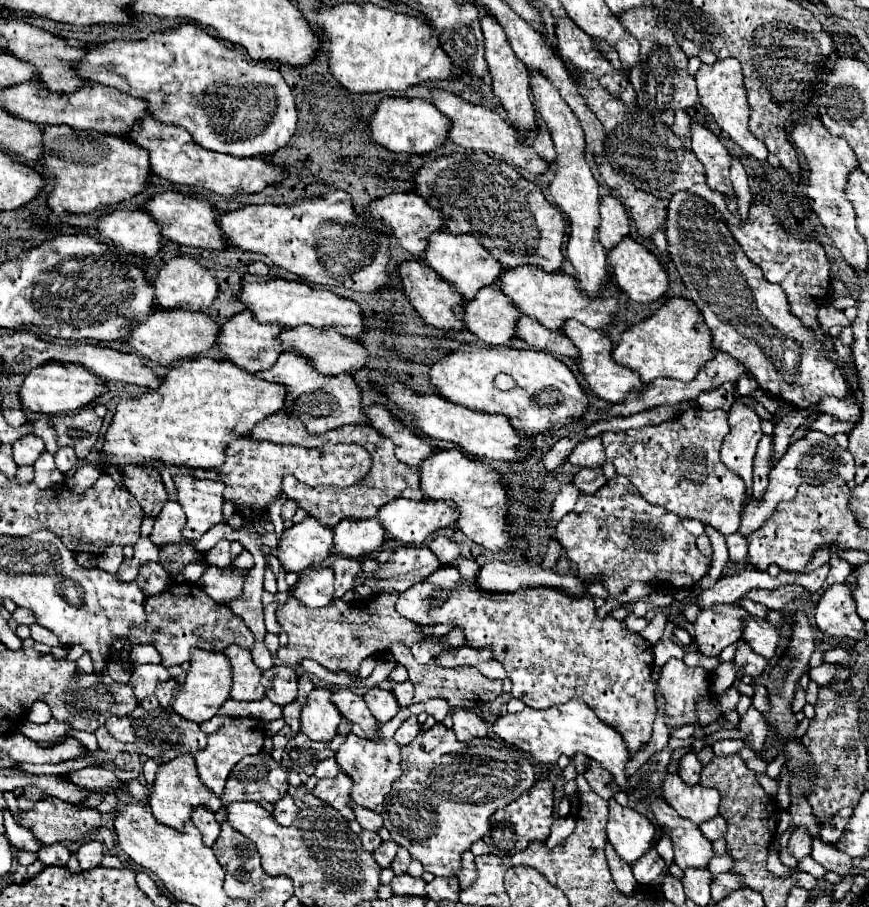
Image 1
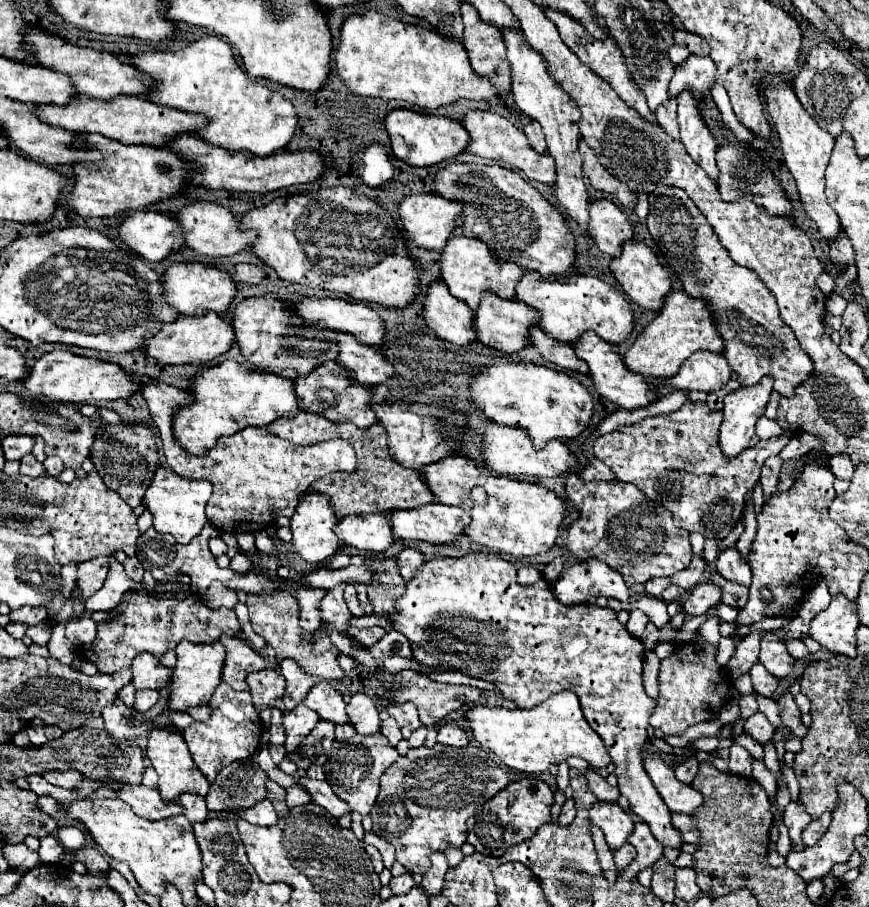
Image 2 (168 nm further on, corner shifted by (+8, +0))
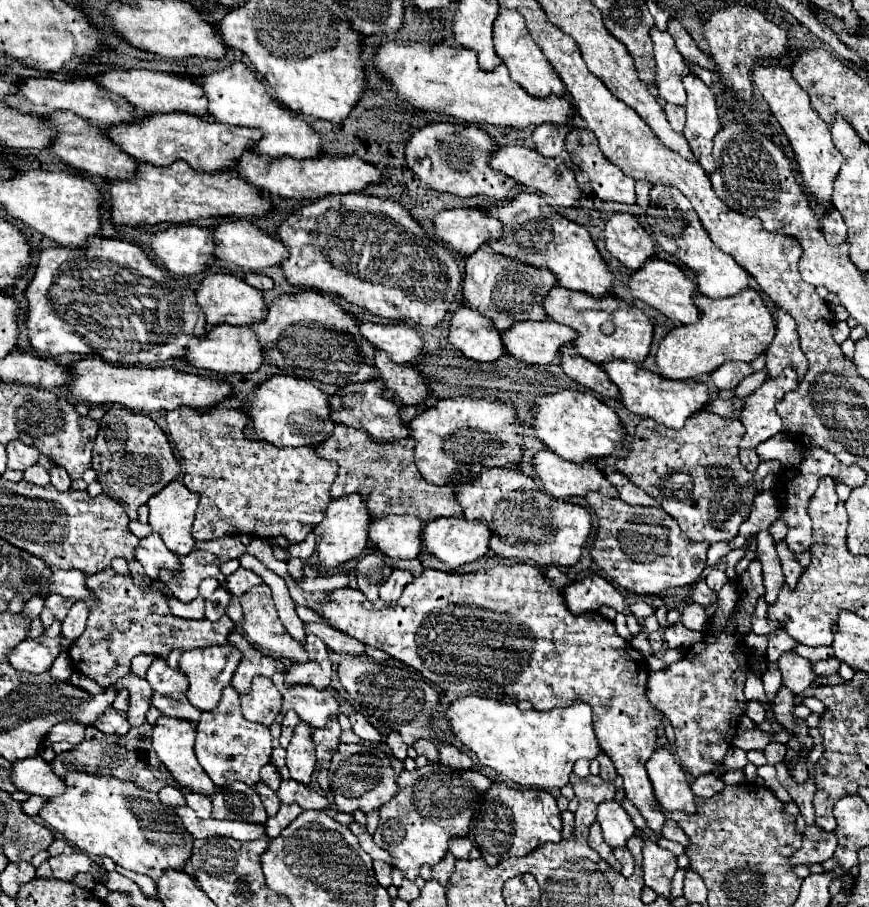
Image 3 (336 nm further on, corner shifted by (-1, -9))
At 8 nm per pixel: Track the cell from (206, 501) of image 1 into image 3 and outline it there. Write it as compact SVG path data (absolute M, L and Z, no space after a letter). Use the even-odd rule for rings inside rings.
M172 480L168 486L164 486L158 494L154 494L148 502L150 518L148 524L152 526L154 532L160 534L164 540L166 548L178 556L186 556L194 550L194 538L192 538L192 522L194 522L194 512L198 508L198 496L190 492L180 480Z

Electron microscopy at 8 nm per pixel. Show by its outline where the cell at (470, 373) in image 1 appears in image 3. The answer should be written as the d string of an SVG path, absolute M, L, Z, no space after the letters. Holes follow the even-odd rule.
M560 390L556 394L540 396L536 402L536 416L534 416L534 434L544 442L544 446L564 460L582 464L592 458L606 458L612 456L616 446L622 448L624 428L620 418L608 408L604 402L594 398L592 394L582 394L576 390Z

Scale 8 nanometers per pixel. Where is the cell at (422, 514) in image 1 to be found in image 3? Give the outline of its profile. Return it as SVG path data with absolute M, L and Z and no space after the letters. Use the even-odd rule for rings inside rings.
M458 516L458 518L438 518L438 520L428 522L422 532L422 542L424 542L424 550L428 554L434 554L450 570L456 570L464 564L470 564L470 562L486 556L490 550L490 546L488 546L490 536L492 536L492 532L486 522L466 520L466 518Z

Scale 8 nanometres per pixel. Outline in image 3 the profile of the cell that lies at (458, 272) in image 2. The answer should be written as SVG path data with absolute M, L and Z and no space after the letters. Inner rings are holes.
M484 244L466 258L462 296L466 306L476 308L482 316L494 320L496 328L504 332L522 320L546 320L548 316L542 308L542 300L554 286L558 286L558 280L550 270L534 268L504 254L496 254L488 244Z

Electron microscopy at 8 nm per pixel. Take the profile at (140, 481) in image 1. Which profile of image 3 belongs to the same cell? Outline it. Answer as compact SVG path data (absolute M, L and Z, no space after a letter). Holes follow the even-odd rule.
M116 406L108 408L100 420L92 450L92 468L98 474L104 494L118 500L118 504L126 508L130 520L136 518L140 504L146 504L182 472L164 430L152 418Z

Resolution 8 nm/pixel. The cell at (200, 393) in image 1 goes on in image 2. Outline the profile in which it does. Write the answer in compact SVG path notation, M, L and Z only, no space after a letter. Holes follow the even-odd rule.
M223 361L215 367L203 367L189 381L191 403L179 407L173 415L173 437L191 455L205 455L217 445L217 439L237 433L245 427L263 427L281 415L299 411L293 381L261 369L249 369L235 361Z

